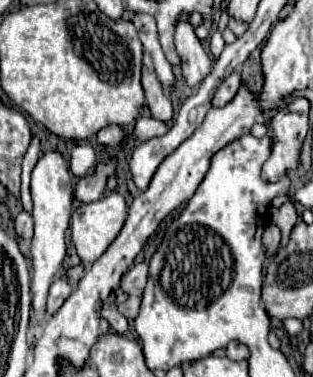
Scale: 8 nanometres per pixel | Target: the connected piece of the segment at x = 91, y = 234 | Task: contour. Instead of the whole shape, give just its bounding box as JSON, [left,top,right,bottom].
[71,192,127,264]

